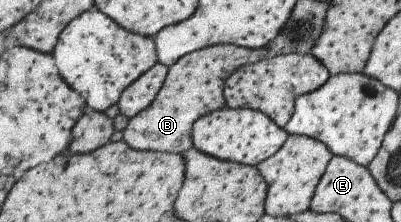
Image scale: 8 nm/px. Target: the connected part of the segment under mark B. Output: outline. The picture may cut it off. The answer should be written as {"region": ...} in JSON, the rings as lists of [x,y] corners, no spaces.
{"region":[[[216,44],[183,55],[171,66],[167,67],[167,74],[162,87],[158,90],[152,103],[146,109],[140,111],[140,113],[129,118],[126,127],[122,130],[121,140],[135,150],[152,150],[171,154],[181,154],[183,151],[186,151],[192,147],[191,125],[196,119],[208,112],[219,110],[225,105],[223,85],[226,78],[239,67],[259,62],[264,57],[268,57],[266,49],[267,46],[248,49],[242,46],[235,46],[234,44]]]}

